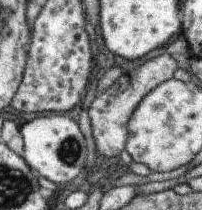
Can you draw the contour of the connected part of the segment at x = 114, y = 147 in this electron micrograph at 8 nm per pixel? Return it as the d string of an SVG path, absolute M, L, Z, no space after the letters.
M167 53L155 55L131 69L129 73L127 71L122 73L111 86L95 95L83 116L89 117L91 137L93 137L99 155L115 157L119 155L120 151L123 151L127 137L127 119L129 119L131 111L145 93L149 93L153 87L157 87L159 83L171 78L177 67L178 64L173 55Z

